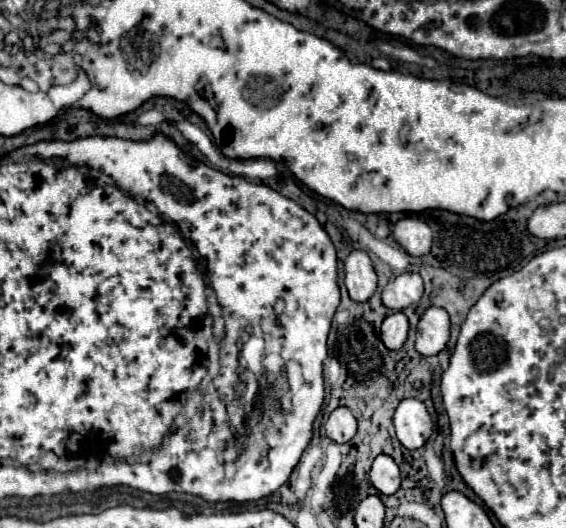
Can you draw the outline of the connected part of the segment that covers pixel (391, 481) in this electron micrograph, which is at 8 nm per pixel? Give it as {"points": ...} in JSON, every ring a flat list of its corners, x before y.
{"points":[[378,455,370,469,370,481,380,493,394,495,400,489,400,469,394,459,388,455]]}

